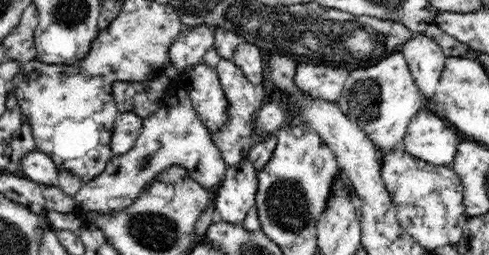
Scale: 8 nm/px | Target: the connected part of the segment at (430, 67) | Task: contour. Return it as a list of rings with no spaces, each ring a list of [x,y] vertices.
[[[417,33],[403,43],[398,51],[406,58],[416,86],[426,100],[431,102],[436,95],[436,87],[440,83],[447,58],[442,46],[427,35]]]

